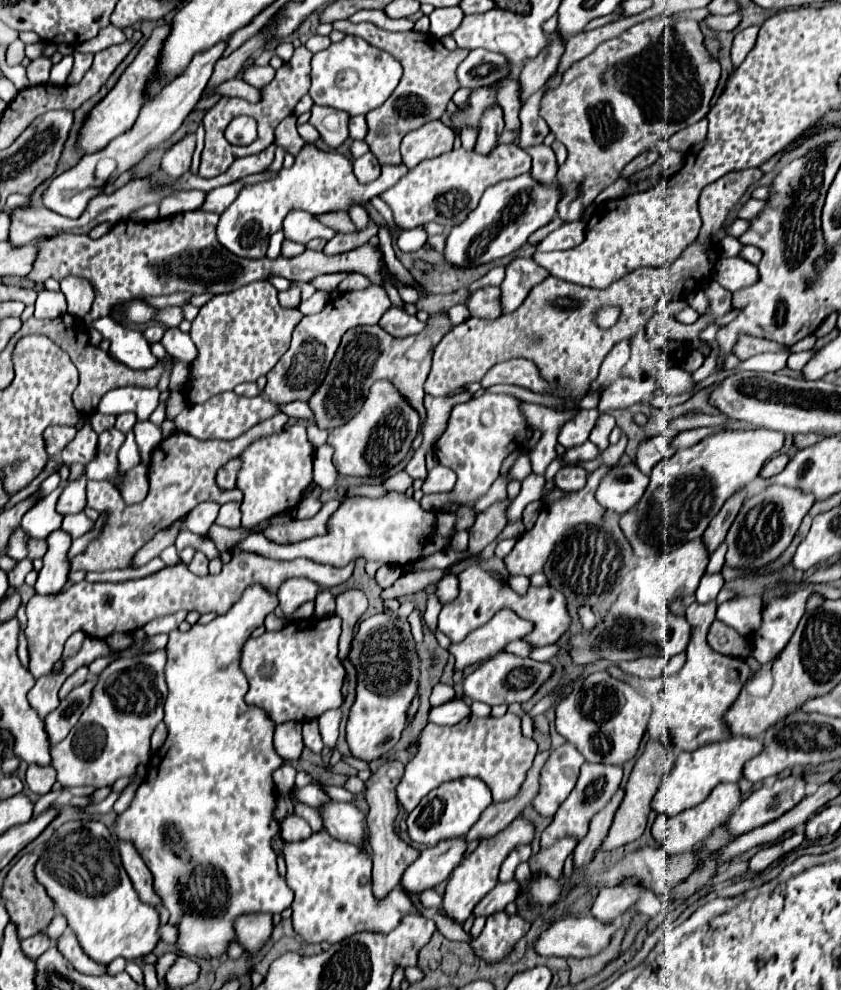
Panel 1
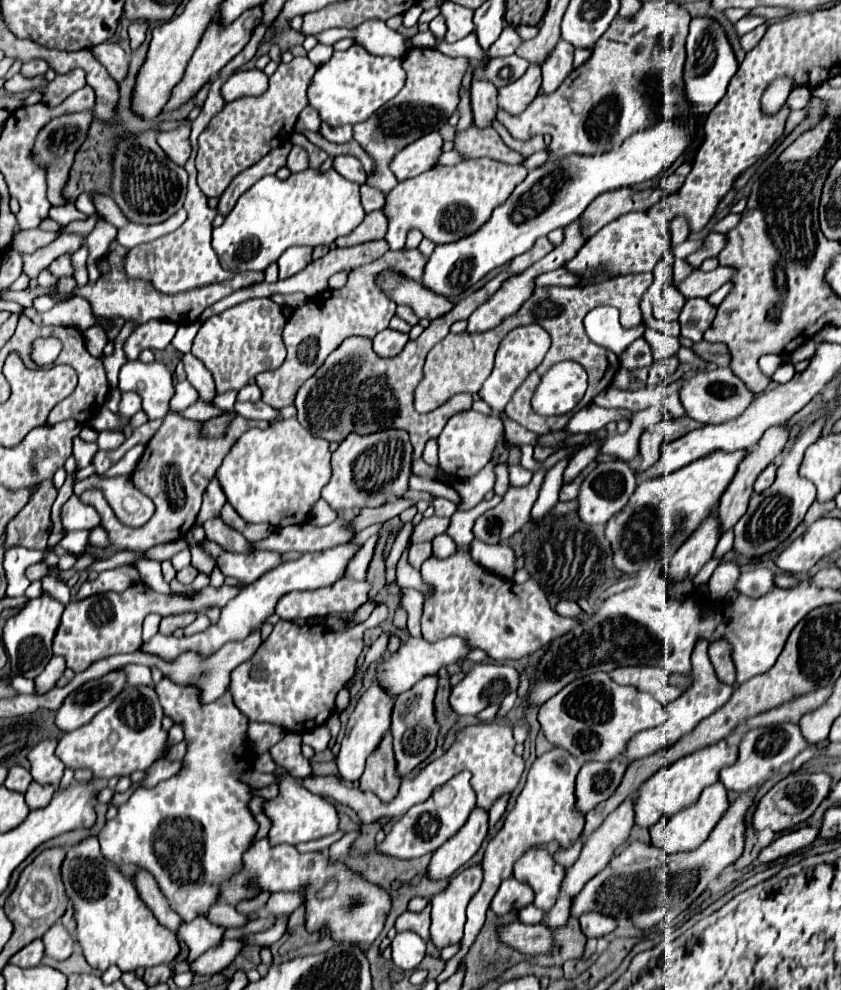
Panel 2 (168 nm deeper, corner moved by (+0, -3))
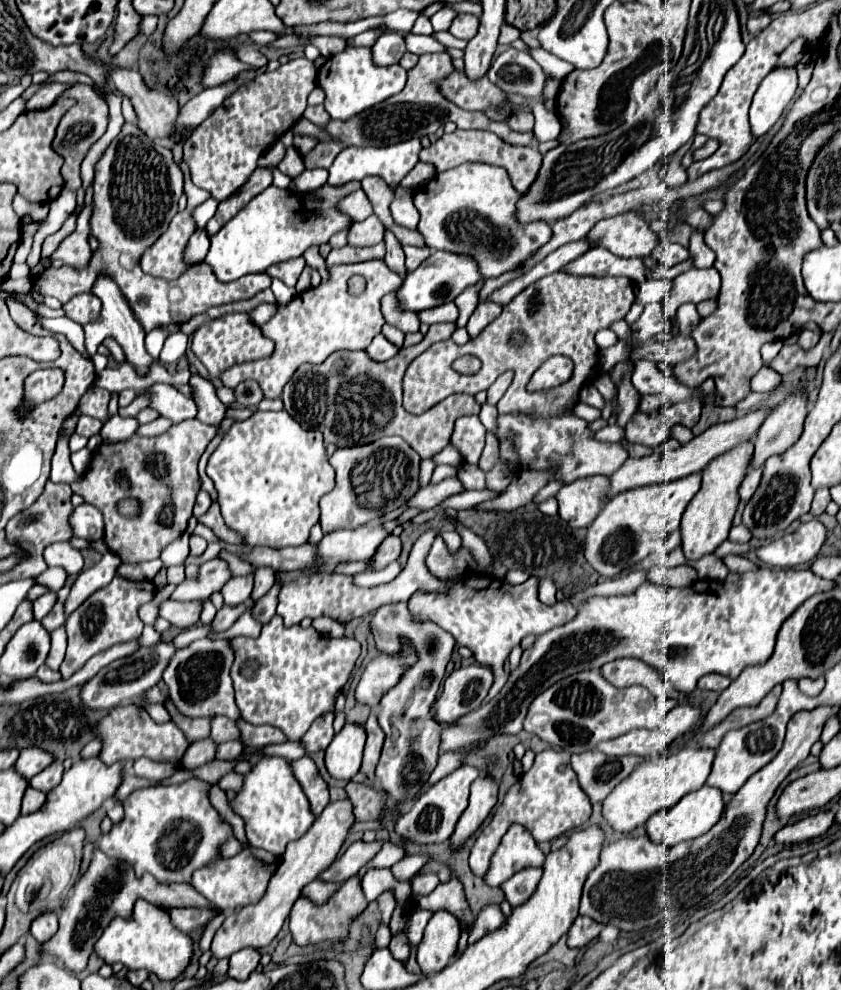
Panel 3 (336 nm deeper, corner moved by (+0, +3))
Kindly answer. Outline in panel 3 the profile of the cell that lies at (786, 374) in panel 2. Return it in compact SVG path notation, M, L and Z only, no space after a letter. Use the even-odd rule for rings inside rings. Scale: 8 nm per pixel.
M763 366L753 378L751 378L751 390L753 392L769 392L781 384L781 374L775 372L769 366Z

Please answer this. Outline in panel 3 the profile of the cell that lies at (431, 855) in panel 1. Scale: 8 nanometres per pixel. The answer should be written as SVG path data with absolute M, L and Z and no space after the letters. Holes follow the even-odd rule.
M479 776L471 784L471 796L469 806L459 818L455 832L449 838L449 844L453 850L461 850L467 838L483 824L483 820L489 816L491 808L497 804L497 782L491 776Z

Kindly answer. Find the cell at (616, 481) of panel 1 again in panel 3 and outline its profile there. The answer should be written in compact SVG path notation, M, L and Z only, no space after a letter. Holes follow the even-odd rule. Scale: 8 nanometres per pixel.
M601 474L595 478L579 478L579 482L571 482L571 486L559 490L559 516L571 528L589 526L597 518L599 508L609 502L609 498L603 498L607 494L607 478Z

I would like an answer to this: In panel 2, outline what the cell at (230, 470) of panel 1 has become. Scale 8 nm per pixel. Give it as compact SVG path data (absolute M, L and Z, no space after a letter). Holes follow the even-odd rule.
M211 480L209 486L207 486L207 490L205 490L205 494L203 494L203 506L201 506L201 510L199 510L197 522L203 524L205 520L215 518L215 516L219 514L219 510L223 508L225 502L227 502L227 500L225 500L225 496L223 496L217 480Z

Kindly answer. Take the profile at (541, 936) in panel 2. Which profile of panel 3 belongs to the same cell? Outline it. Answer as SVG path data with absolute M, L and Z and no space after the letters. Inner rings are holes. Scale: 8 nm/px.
M485 906L479 912L479 916L475 918L473 930L469 932L469 944L477 942L479 938L483 938L483 934L487 934L491 930L497 930L499 926L503 926L503 922L505 922L505 916L501 914L499 906Z

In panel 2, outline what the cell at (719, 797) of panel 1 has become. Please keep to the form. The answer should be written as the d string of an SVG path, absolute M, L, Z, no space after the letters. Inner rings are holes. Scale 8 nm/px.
M713 784L713 786L707 786L703 792L701 792L701 798L691 804L689 808L683 808L681 812L677 812L675 816L671 818L661 818L657 824L653 824L649 828L651 832L651 844L665 850L667 854L673 854L673 852L683 852L683 850L695 850L697 846L701 846L707 836L711 834L711 830L715 828L715 824L719 822L719 818L723 816L723 812L727 810L729 802L727 802L727 790L723 788L723 784Z

